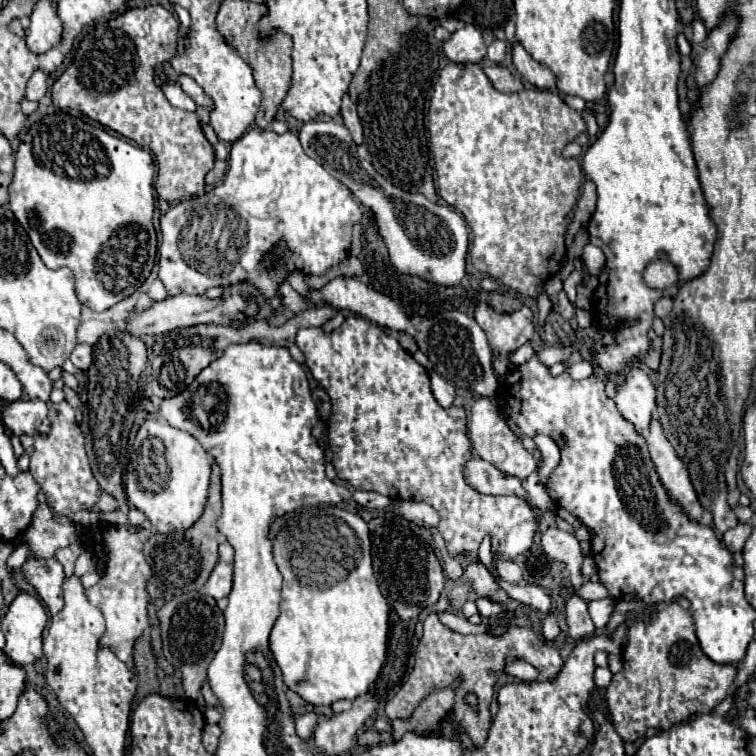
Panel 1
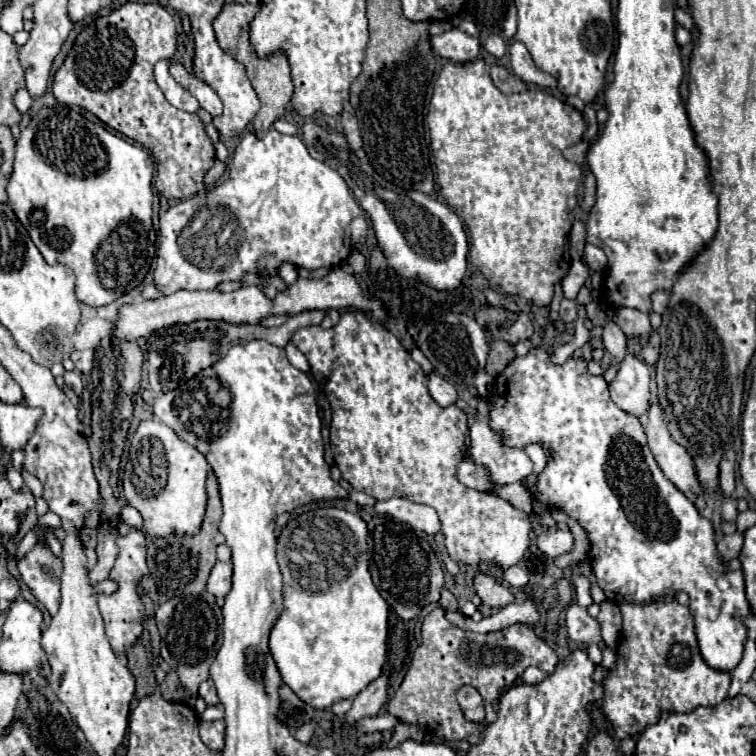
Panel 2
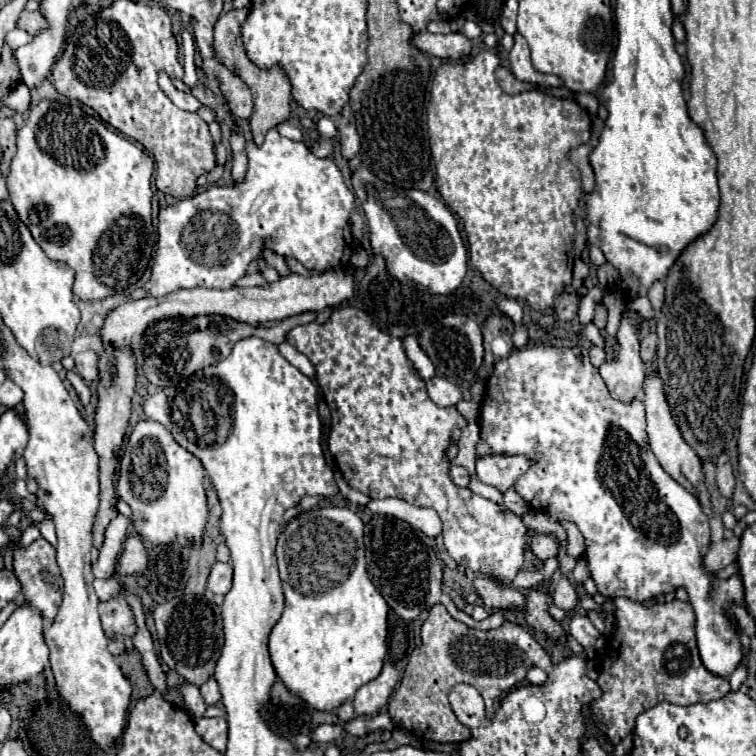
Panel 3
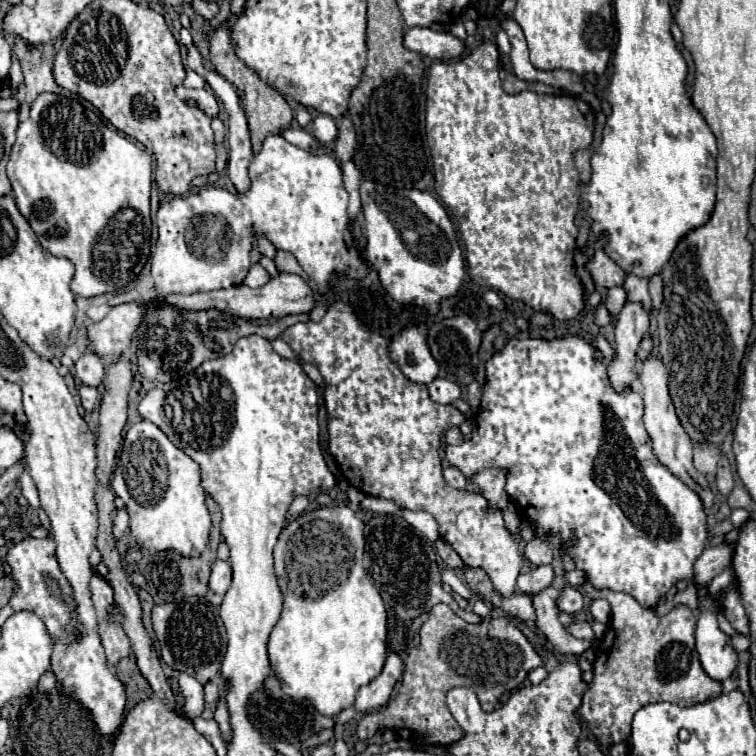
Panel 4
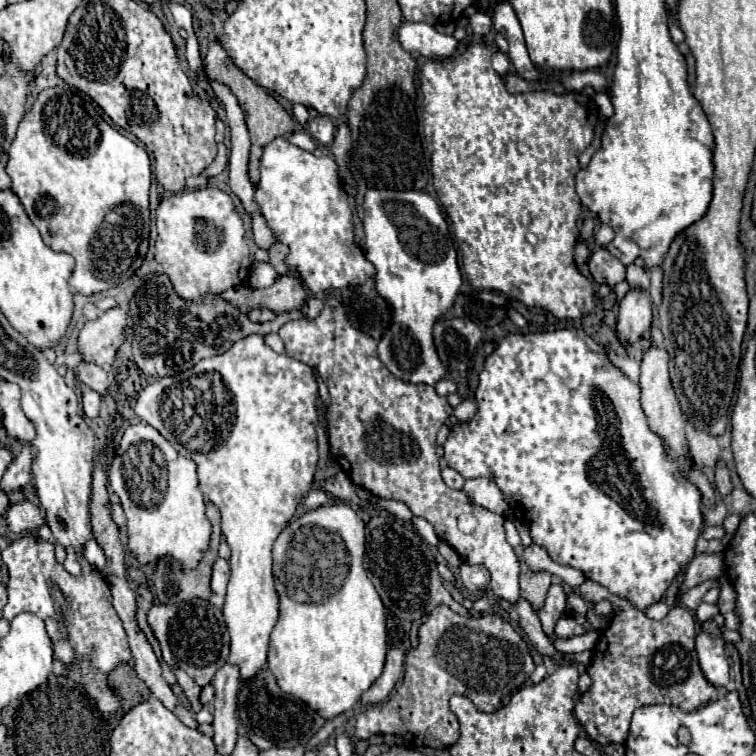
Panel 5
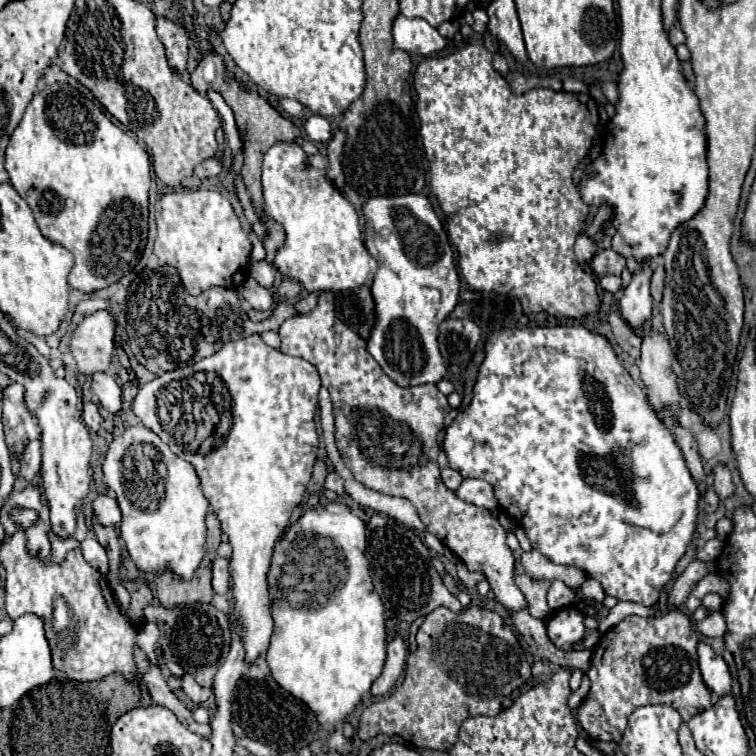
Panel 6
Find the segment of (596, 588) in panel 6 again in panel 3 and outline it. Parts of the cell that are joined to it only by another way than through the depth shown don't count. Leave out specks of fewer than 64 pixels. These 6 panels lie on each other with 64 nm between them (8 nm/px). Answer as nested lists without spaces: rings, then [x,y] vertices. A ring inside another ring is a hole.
[[[620,598],[614,604],[618,608],[618,636],[614,632],[612,642],[610,638],[606,640],[598,678],[602,696],[592,702],[592,712],[612,744],[632,734],[636,718],[658,702],[692,706],[720,700],[730,692],[728,678],[708,672],[700,660],[694,636],[696,618],[690,602],[640,604]]]

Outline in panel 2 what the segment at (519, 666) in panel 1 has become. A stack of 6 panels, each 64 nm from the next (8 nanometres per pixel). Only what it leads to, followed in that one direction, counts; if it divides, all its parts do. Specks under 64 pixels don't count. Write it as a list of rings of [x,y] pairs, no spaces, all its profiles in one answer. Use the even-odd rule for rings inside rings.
[[[526,668],[520,678],[522,678],[526,684],[538,684],[540,680],[546,678],[546,674],[544,674],[540,668]]]

